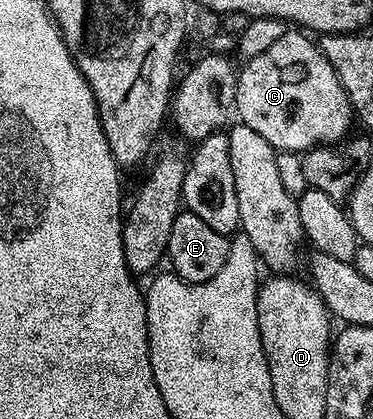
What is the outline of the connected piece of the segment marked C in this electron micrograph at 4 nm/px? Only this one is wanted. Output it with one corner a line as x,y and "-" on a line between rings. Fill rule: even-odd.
284,31
281,39
269,47
269,51
261,51
261,55
250,58
244,64
247,66
244,69
242,66
237,73
235,113
238,120
253,127
257,135
262,135
274,149
284,153
302,154
309,149
342,142
352,132
351,121
353,125
356,120
355,110
351,107
351,100
343,89
337,71
333,71
329,59
325,59
318,44
310,39
303,31

